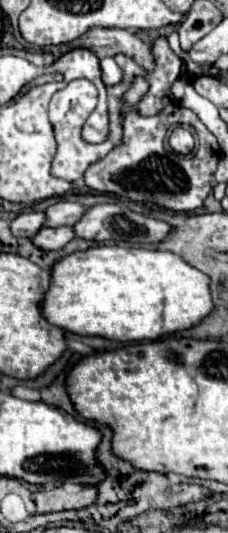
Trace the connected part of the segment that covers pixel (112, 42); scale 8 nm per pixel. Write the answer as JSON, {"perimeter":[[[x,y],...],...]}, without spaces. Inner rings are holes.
{"perimeter":[[[91,29],[89,33],[85,33],[85,37],[79,37],[77,41],[73,41],[69,45],[47,47],[47,51],[51,51],[55,57],[59,57],[75,47],[87,47],[99,59],[123,53],[123,55],[131,57],[141,69],[145,69],[145,71],[155,69],[155,57],[151,53],[151,47],[141,37],[137,37],[135,33],[125,31],[125,29]]]}

